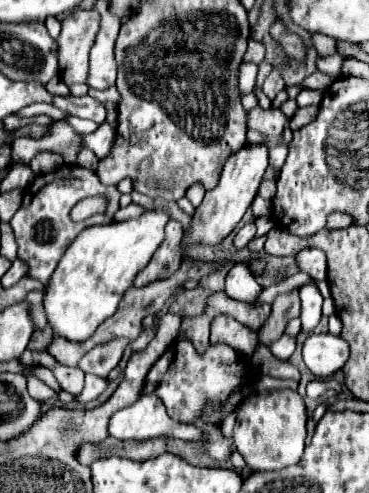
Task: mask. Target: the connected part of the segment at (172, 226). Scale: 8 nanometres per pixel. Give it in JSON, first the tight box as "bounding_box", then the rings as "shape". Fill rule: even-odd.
{"bounding_box":[134,220,182,286],"shape":[[[170,220],[166,224],[166,240],[158,246],[158,252],[152,256],[150,264],[138,272],[134,278],[134,286],[144,286],[158,278],[168,278],[174,274],[174,270],[180,266],[180,240],[182,240],[182,224],[176,220]]]}

